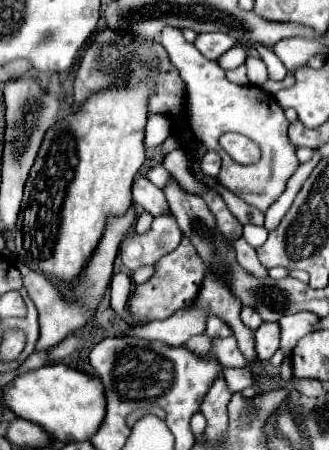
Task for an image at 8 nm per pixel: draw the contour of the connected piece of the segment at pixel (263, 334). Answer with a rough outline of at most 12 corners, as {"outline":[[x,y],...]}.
{"outline":[[263,323],[255,331],[261,361],[279,349],[279,323]]}

